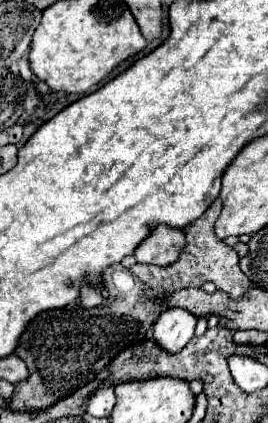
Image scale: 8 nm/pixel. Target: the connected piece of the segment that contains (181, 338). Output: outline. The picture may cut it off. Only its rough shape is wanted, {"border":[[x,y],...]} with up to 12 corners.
{"border":[[168,309],[154,325],[154,343],[178,353],[194,337],[196,317]]}

